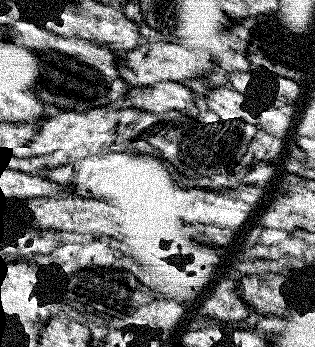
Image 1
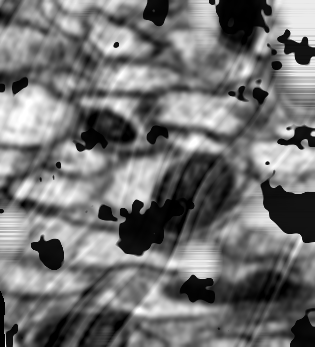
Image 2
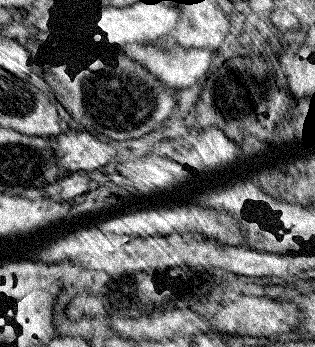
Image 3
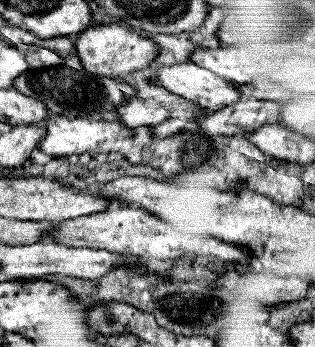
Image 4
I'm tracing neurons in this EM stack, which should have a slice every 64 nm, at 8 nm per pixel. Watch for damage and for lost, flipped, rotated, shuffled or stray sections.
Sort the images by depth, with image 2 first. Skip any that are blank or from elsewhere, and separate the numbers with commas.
2, 1, 4, 3

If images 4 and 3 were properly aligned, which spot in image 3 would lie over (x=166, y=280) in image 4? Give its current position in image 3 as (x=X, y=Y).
(x=127, y=260)

